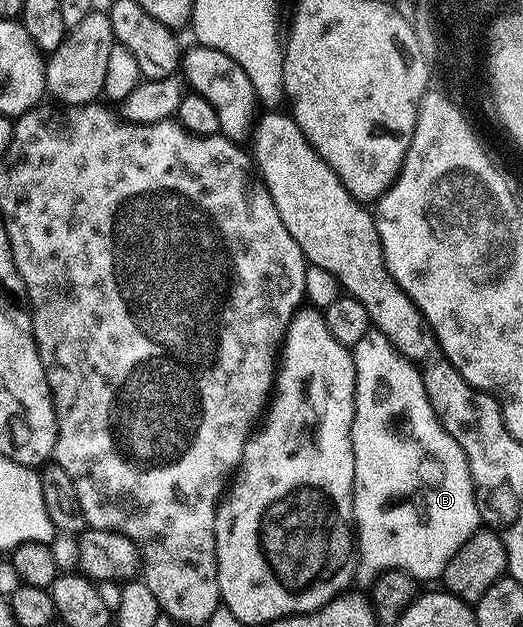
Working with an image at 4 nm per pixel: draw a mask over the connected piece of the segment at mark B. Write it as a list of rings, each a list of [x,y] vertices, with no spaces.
[[[369,330],[361,341],[353,348],[355,356],[355,412],[353,413],[353,429],[351,430],[351,440],[353,441],[353,457],[355,458],[355,496],[353,497],[353,513],[355,514],[355,533],[357,536],[357,546],[359,549],[359,571],[374,577],[381,571],[404,571],[409,573],[416,581],[423,579],[438,580],[443,574],[445,565],[473,537],[475,531],[480,530],[481,520],[477,501],[475,500],[475,483],[471,479],[471,470],[467,454],[453,441],[453,437],[439,423],[435,416],[433,405],[425,391],[423,384],[422,370],[412,363],[407,356],[402,355],[387,338],[377,330]]]

